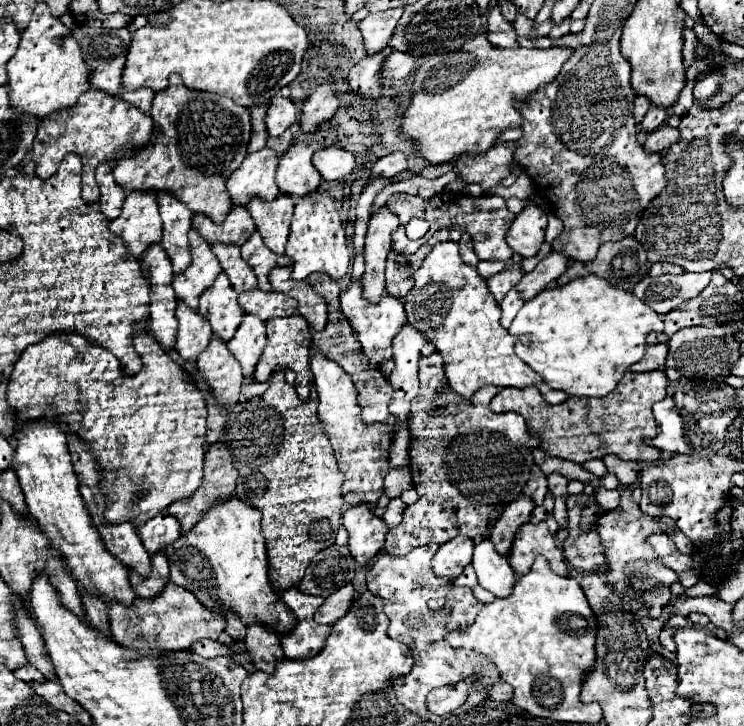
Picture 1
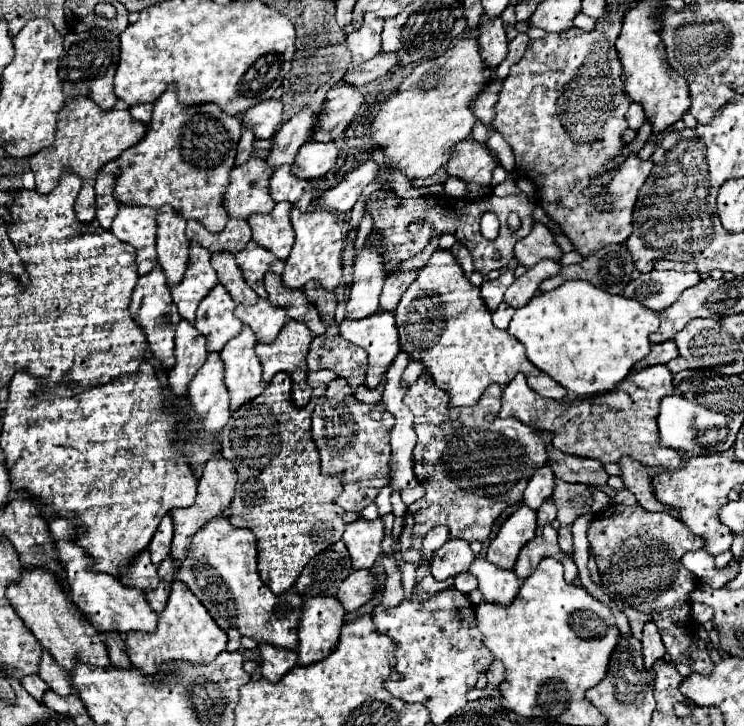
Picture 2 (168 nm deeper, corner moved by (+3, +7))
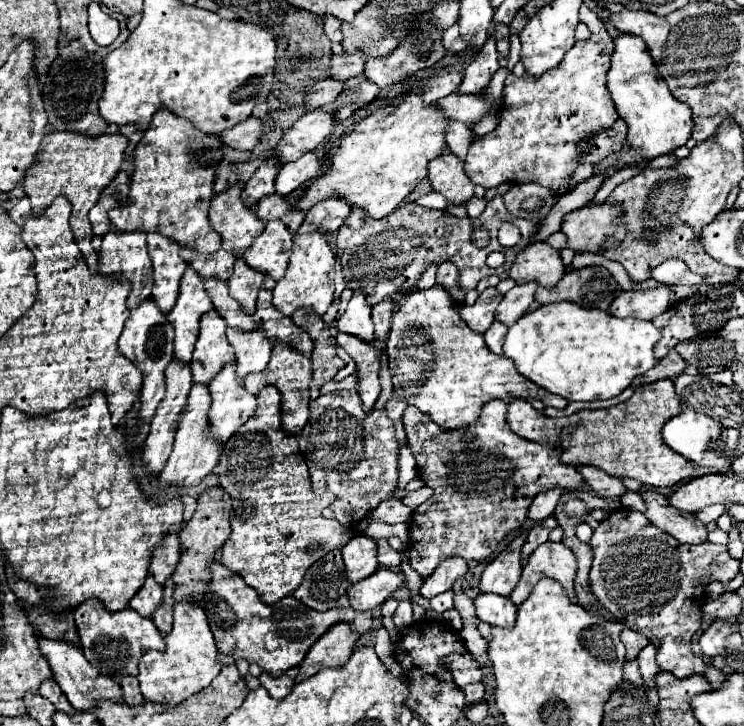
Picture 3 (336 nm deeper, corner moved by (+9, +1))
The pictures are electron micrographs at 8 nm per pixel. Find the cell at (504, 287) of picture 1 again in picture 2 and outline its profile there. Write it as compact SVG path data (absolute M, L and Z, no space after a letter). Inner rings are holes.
M507 269L505 273L501 273L497 279L485 279L481 285L481 297L485 299L485 305L495 311L499 307L499 303L503 301L503 293L507 291L507 287L515 281L513 269Z

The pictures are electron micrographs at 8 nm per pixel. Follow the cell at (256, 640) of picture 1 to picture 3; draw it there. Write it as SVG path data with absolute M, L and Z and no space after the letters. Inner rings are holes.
M293 667L293 669L287 669L283 675L279 677L271 677L267 673L261 673L259 681L261 685L267 689L267 693L273 697L273 699L283 699L287 697L287 693L291 693L291 687L295 685L295 677L297 677L299 669Z

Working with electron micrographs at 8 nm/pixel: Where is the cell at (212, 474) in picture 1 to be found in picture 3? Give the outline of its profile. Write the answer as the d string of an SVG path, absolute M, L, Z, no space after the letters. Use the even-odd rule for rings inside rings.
M213 487L213 489L205 491L201 495L201 499L197 501L197 511L195 511L193 519L179 531L183 555L181 555L181 561L173 573L173 583L175 583L173 599L175 601L197 603L205 595L207 587L201 587L201 585L211 581L209 565L213 563L223 541L227 541L227 535L231 535L229 515L231 515L231 497L221 487Z

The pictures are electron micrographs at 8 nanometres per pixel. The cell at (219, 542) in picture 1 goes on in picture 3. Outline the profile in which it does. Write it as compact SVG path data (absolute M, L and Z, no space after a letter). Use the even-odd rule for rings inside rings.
M219 561L211 563L211 583L209 583L209 595L207 595L207 617L209 617L209 625L211 631L215 635L217 641L217 649L225 655L231 655L233 659L247 659L249 663L257 663L265 673L269 675L281 675L283 671L297 667L303 657L307 655L307 649L311 649L311 645L321 637L321 633L327 633L327 627L337 625L339 621L343 623L353 623L357 621L357 631L365 633L371 629L371 621L373 621L373 611L355 611L351 607L341 607L341 609L329 609L325 613L319 613L315 609L309 609L307 605L303 605L301 601L297 601L295 597L283 597L277 605L265 605L259 601L257 591L251 589L243 577L239 577L237 573L229 571L227 567L223 567Z

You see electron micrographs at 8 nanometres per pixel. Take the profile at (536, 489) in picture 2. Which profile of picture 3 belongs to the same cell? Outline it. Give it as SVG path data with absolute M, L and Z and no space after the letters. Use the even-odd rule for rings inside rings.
M559 487L539 493L539 495L533 499L531 507L529 507L529 519L533 519L533 521L543 521L543 519L551 517L553 511L555 511L555 505L559 503L559 497L561 497L561 489L559 489Z

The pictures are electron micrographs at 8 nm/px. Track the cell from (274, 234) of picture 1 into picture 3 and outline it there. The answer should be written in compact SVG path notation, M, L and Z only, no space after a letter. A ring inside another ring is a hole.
M267 221L265 231L255 237L253 247L245 251L243 261L275 281L279 281L287 269L289 255L293 249L293 235L281 221Z

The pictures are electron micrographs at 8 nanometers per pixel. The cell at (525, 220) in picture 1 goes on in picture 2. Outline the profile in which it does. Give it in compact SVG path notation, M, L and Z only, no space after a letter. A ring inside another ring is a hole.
M533 223L533 229L527 237L519 239L515 245L515 257L527 269L533 267L541 259L555 259L559 261L563 251L555 245L553 233L543 223Z

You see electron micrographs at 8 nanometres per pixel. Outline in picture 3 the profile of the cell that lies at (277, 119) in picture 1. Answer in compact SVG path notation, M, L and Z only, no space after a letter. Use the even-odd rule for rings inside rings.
M249 117L247 121L235 125L233 129L219 133L219 141L223 141L223 145L229 145L237 151L253 151L255 145L259 143L261 133L263 133L261 119Z

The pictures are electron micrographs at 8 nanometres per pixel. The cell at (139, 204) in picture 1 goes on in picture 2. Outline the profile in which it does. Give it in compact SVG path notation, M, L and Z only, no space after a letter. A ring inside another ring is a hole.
M121 205L117 217L113 219L111 233L135 249L139 275L149 273L157 265L155 231L155 209L149 207Z

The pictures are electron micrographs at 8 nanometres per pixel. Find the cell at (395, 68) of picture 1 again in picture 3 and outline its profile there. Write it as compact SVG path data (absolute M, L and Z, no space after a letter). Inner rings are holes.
M323 79L323 81L315 83L309 89L309 93L305 95L305 109L315 111L323 105L333 103L345 85L347 85L347 81L337 81L337 79Z

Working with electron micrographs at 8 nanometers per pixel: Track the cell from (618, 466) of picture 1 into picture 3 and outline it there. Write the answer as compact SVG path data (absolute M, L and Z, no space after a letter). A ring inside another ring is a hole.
M649 489L649 491L641 491L641 497L647 503L645 517L661 531L689 545L699 545L707 541L707 527L701 521L697 521L691 513L683 513L671 507L663 493Z

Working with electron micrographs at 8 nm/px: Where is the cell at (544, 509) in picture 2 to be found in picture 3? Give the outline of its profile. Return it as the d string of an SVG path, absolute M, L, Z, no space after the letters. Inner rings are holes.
M549 517L549 519L537 523L537 525L529 531L529 537L527 537L525 545L523 545L523 561L527 561L527 557L531 557L531 553L549 539L549 533L551 533L555 527L557 527L557 521L555 521L553 517Z

